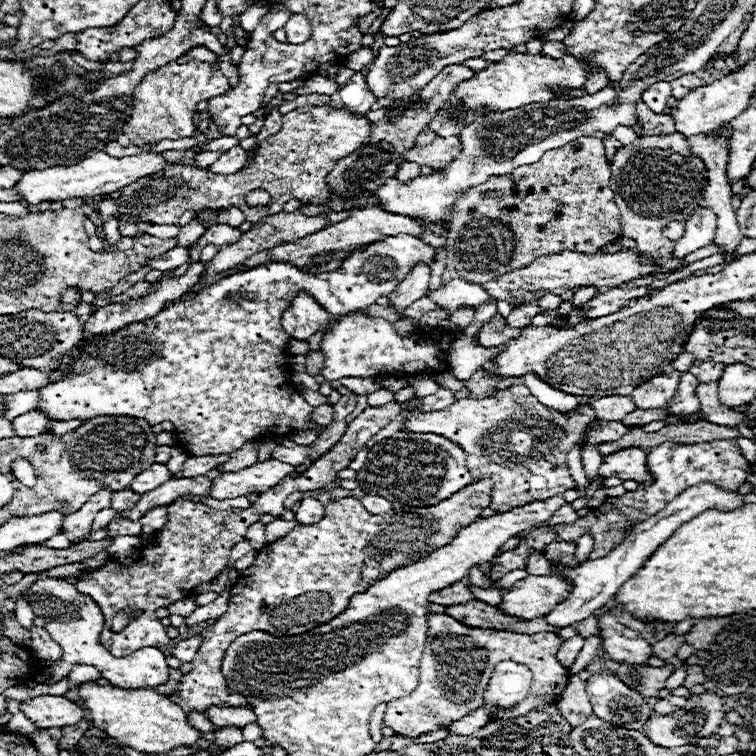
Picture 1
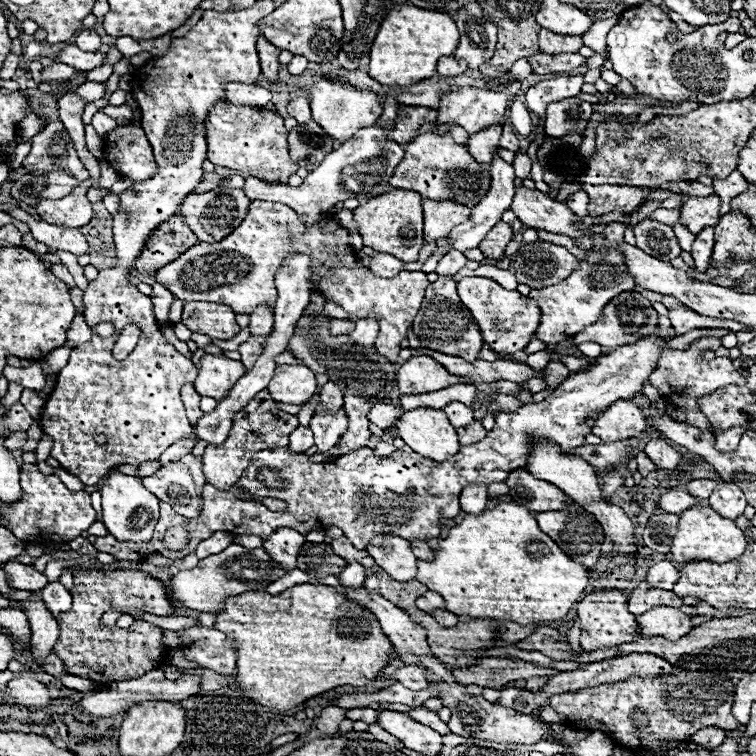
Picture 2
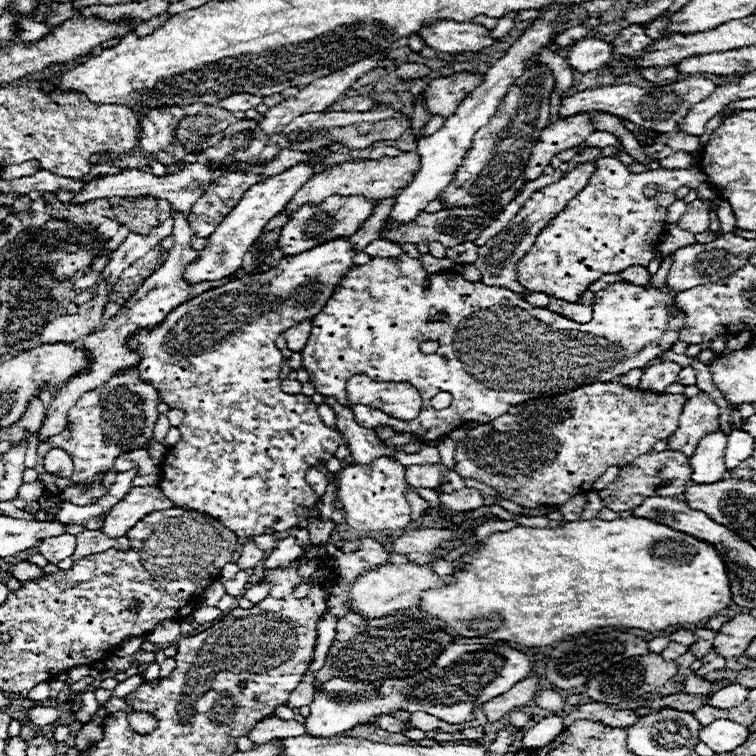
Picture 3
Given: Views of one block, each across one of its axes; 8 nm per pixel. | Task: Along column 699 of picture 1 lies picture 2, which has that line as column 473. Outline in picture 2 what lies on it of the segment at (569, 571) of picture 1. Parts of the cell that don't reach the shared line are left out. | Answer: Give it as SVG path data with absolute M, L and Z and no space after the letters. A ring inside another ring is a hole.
M472 484L468 488L462 490L460 494L460 508L466 514L480 514L486 510L486 502L488 502L488 494L486 494L488 486L484 484Z

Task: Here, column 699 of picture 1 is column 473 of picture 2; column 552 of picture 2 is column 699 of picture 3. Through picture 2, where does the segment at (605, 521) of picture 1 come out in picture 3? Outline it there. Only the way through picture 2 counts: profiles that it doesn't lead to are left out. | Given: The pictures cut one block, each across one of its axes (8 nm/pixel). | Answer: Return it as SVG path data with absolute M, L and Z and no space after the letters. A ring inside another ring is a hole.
M700 392L686 400L680 416L680 428L678 432L674 432L674 436L670 436L668 448L692 456L696 452L698 442L704 436L716 432L718 428L720 428L720 408L706 392Z

